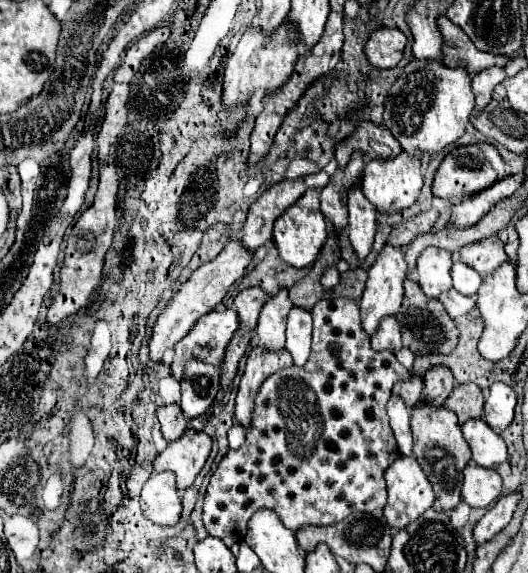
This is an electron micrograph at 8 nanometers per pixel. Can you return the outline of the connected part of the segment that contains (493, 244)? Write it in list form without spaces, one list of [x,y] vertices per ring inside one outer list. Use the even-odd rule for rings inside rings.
[[[496,235],[474,241],[462,249],[458,249],[458,259],[462,263],[470,265],[472,269],[476,269],[482,277],[490,275],[498,265],[508,261],[508,257],[504,253],[504,243]]]

